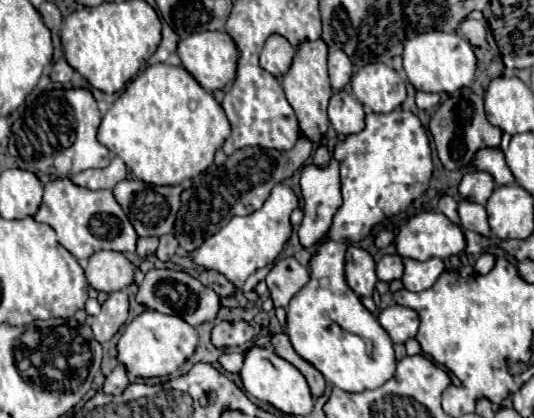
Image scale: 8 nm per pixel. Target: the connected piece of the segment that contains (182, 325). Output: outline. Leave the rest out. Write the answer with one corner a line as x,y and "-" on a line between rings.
146,309
126,325
124,333
118,339
116,351
118,351
118,361
126,367
128,375
148,379
148,377
166,377
176,373
178,367
192,357
196,343
198,343
196,329
190,327
184,319

